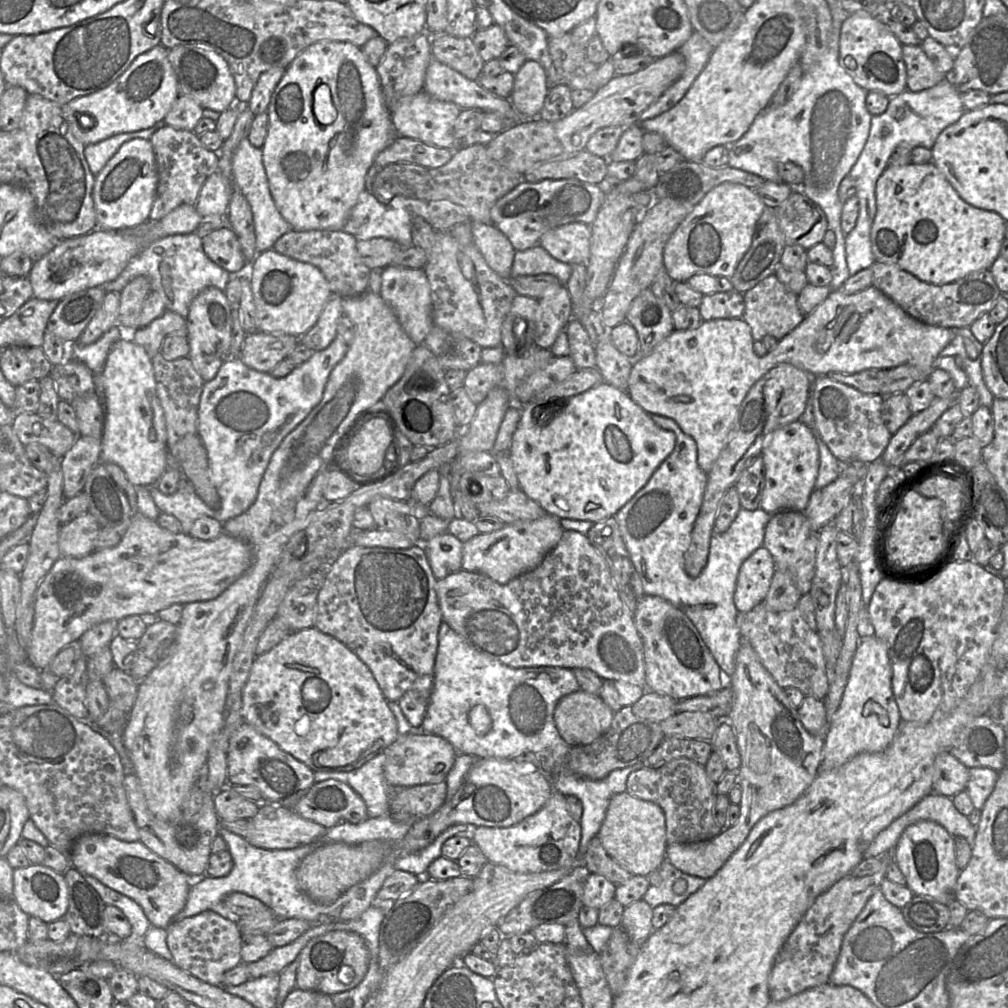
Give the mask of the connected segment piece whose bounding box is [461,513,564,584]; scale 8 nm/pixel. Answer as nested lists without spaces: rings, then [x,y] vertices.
[[[547,513],[535,520],[517,521],[490,533],[479,533],[463,543],[461,568],[484,574],[500,584],[506,584],[536,568],[557,545],[563,531],[559,519]]]

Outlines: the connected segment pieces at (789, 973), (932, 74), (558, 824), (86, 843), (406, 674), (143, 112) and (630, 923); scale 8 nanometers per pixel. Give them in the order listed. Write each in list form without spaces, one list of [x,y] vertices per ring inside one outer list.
[[[892,852],[880,856],[882,861],[877,872],[864,877],[847,874],[820,894],[808,908],[774,960],[768,979],[770,1000],[782,1001],[804,990],[829,983],[845,933],[871,895],[879,889],[888,865],[893,862]]]
[[[902,45],[902,56],[907,72],[906,90],[919,92],[946,78],[946,73],[936,70],[920,45]]]
[[[554,791],[540,810],[517,824],[506,828],[477,827],[473,835],[472,844],[478,846],[487,861],[493,864],[504,866],[516,873],[539,873],[574,866],[580,858],[580,838],[580,823],[571,816],[566,803],[566,796]]]
[[[85,834],[73,842],[69,859],[81,875],[93,876],[134,900],[153,927],[167,929],[186,904],[192,880],[140,840],[125,842],[105,834]]]
[[[414,544],[409,548],[400,549],[351,546],[326,569],[325,582],[318,594],[318,608],[314,627],[341,641],[368,666],[388,702],[398,702],[406,692],[412,690],[420,692],[424,697],[429,699],[434,685],[438,633],[440,624],[442,623],[442,613],[435,589],[436,582],[437,578],[432,572],[426,550],[422,544]]]
[[[162,44],[157,45],[136,57],[126,71],[107,87],[61,105],[62,115],[74,137],[87,146],[116,134],[145,130],[163,121],[180,96],[177,79],[168,58],[168,50]]]
[[[640,899],[625,907],[621,927],[636,945],[641,945],[652,933],[653,908]]]

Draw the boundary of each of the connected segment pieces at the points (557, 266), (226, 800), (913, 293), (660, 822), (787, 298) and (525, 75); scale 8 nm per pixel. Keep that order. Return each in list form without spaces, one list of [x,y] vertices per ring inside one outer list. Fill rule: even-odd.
[[[539,245],[522,251],[516,251],[510,277],[535,276],[550,274],[555,276],[560,285],[566,285],[571,275],[570,264],[556,260]]]
[[[225,787],[214,797],[214,807],[220,820],[235,821],[252,819],[258,812],[258,803],[244,798],[232,789]]]
[[[875,262],[872,285],[882,291],[910,316],[923,323],[945,327],[970,327],[972,323],[996,304],[1002,293],[989,269],[974,271],[965,277],[944,285],[924,282],[896,265]]]
[[[626,791],[612,796],[605,819],[597,834],[607,854],[632,875],[647,876],[666,857],[667,839],[663,809]]]
[[[776,274],[766,277],[743,295],[745,299],[743,319],[749,324],[754,341],[762,341],[766,335],[780,340],[794,330],[806,317],[799,309],[798,295],[781,283]]]
[[[526,60],[514,74],[514,86],[509,100],[522,117],[537,118],[547,92],[544,69],[538,62]]]

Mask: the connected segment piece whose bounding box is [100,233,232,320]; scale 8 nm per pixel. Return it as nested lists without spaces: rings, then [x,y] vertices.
[[[197,233],[170,235],[150,243],[132,258],[122,273],[113,281],[101,285],[107,292],[121,292],[137,276],[149,279],[151,291],[159,292],[170,310],[187,320],[192,300],[205,288],[215,287],[225,292],[231,274],[211,261]]]

